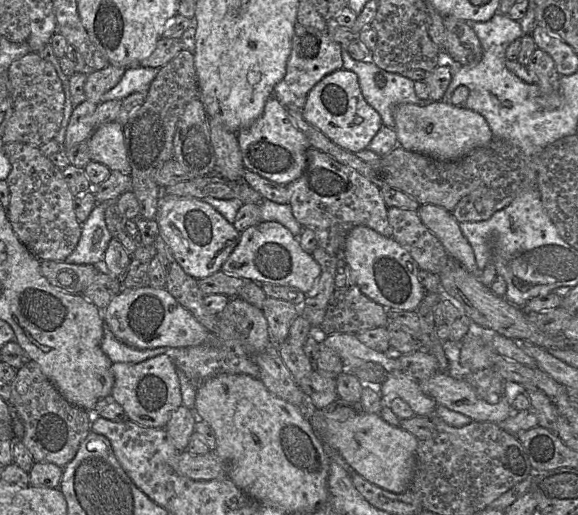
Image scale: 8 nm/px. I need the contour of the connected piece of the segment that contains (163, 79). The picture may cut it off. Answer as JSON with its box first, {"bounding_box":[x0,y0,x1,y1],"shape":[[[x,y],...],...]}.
{"bounding_box":[122,49,200,219],"shape":[[[181,49],[173,59],[158,69],[144,103],[122,127],[127,159],[131,166],[132,191],[138,200],[140,215],[146,219],[156,219],[160,186],[155,182],[155,175],[166,161],[174,159],[176,124],[186,105],[195,98],[200,98],[200,90],[194,53]]]}

